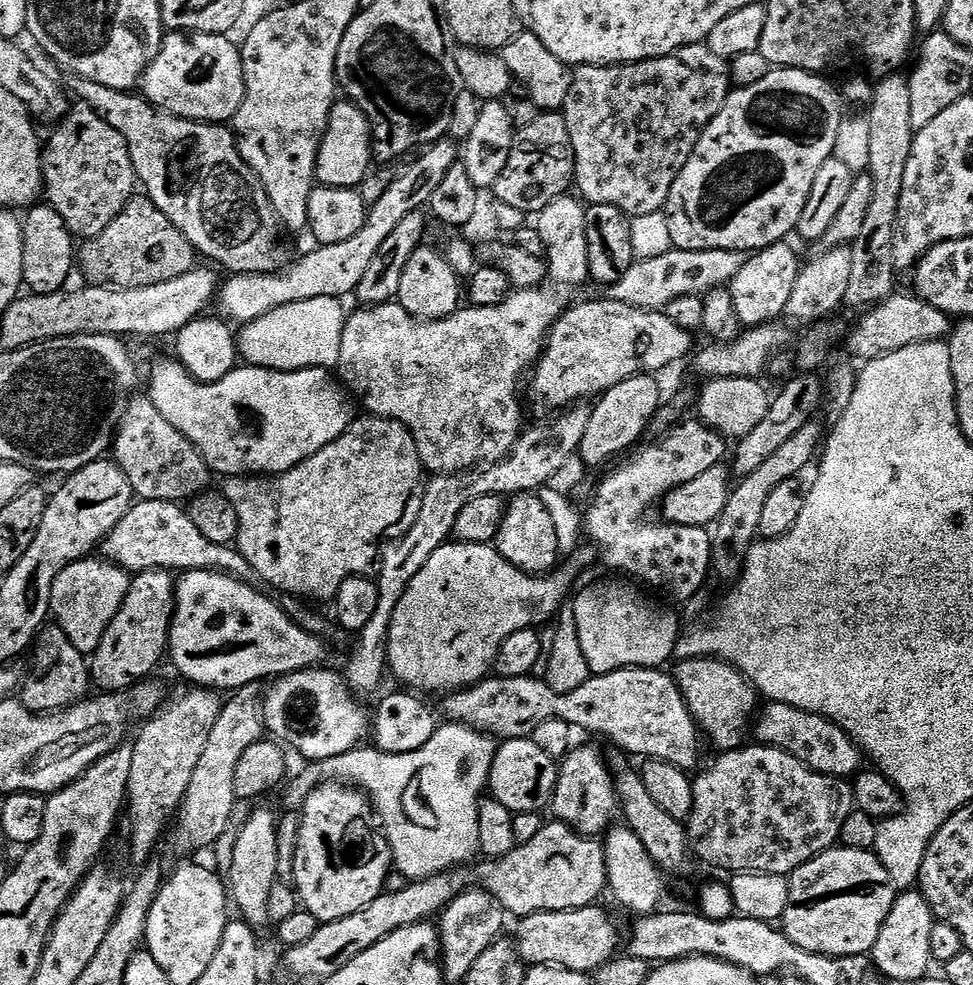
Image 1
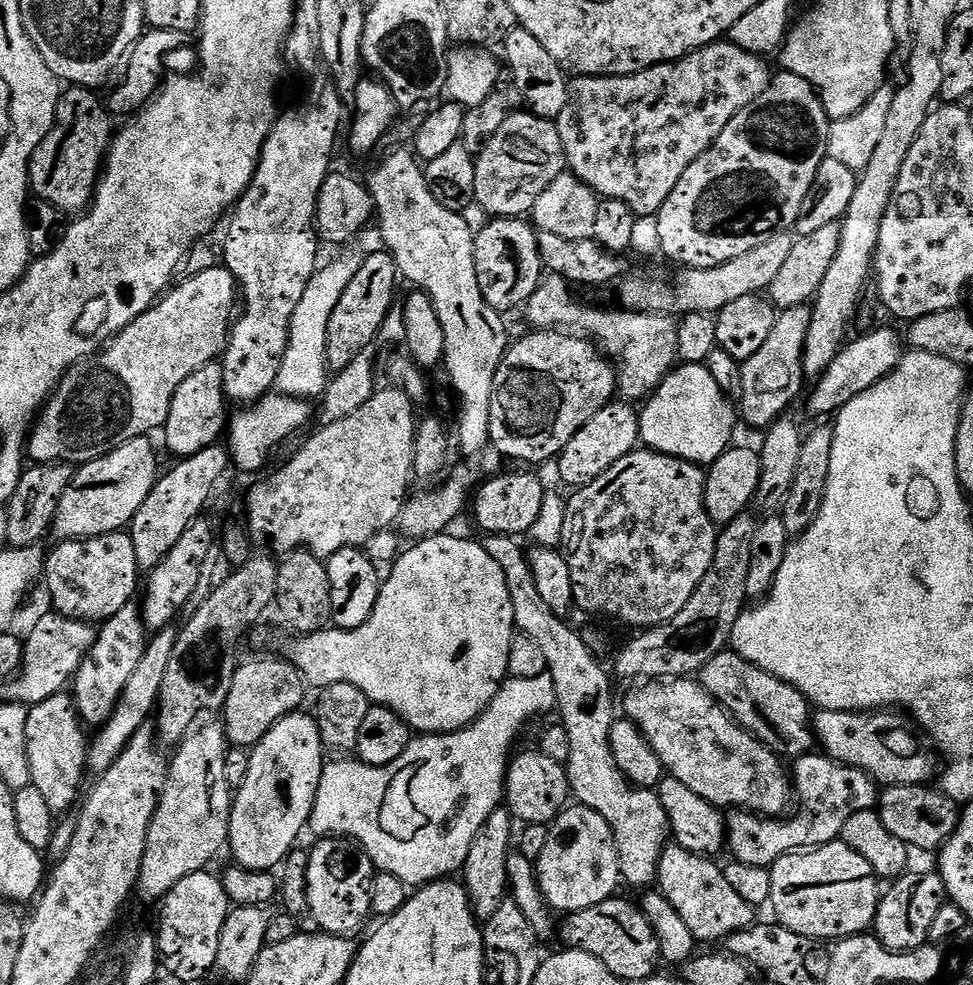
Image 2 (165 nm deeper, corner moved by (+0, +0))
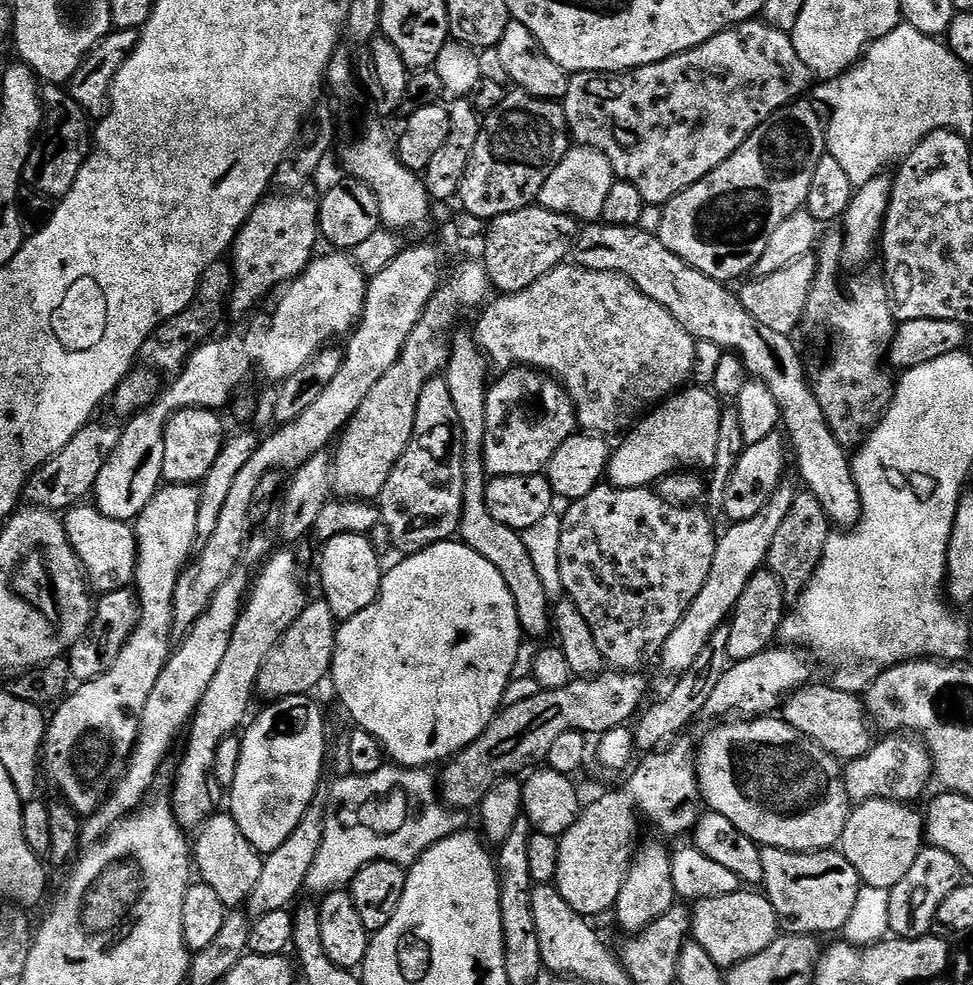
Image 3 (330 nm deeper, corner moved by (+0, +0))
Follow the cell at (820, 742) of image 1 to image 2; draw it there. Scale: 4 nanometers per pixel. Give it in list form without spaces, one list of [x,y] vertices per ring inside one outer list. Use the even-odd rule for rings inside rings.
[[[820,710],[812,718],[815,743],[820,748],[824,747],[821,748],[823,755],[836,760],[839,764],[862,770],[871,776],[877,785],[884,788],[907,784],[927,785],[931,781],[928,779],[932,775],[932,779],[937,775],[937,765],[936,768],[932,765],[933,753],[916,752],[916,744],[912,741],[912,732],[908,729],[907,723],[909,724],[909,721],[903,715],[892,710],[874,712]]]

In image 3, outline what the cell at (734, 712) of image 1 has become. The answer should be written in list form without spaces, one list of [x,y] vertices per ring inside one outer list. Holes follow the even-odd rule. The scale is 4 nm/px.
[[[828,682],[815,684],[799,688],[783,701],[782,719],[808,740],[822,746],[837,760],[841,762],[857,760],[862,754],[862,748],[856,744],[864,740],[860,731],[866,726],[869,727],[870,724],[861,697],[851,692],[843,692],[842,689]]]

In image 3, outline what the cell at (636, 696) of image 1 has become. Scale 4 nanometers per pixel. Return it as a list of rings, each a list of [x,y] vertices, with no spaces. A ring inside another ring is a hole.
[[[740,718],[735,722],[720,722],[717,728],[712,728],[704,736],[704,741],[699,741],[696,750],[696,777],[700,783],[700,799],[711,811],[722,814],[722,818],[730,818],[746,838],[755,844],[766,848],[780,848],[784,852],[827,852],[835,849],[842,838],[842,830],[848,821],[850,801],[844,785],[844,774],[841,761],[837,760],[822,746],[791,728],[782,718]]]

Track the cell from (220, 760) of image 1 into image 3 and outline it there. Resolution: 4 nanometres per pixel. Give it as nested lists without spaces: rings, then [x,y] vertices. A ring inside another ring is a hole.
[[[317,598],[316,601],[313,599],[311,602],[308,602],[302,610],[300,617],[282,634],[282,638],[276,648],[266,658],[262,670],[258,674],[256,696],[260,698],[265,696],[265,701],[275,702],[285,700],[287,696],[307,696],[315,693],[315,688],[323,680],[325,683],[329,679],[332,670],[332,655],[334,654],[334,646],[336,645],[337,627],[337,618],[330,610],[327,600]]]

